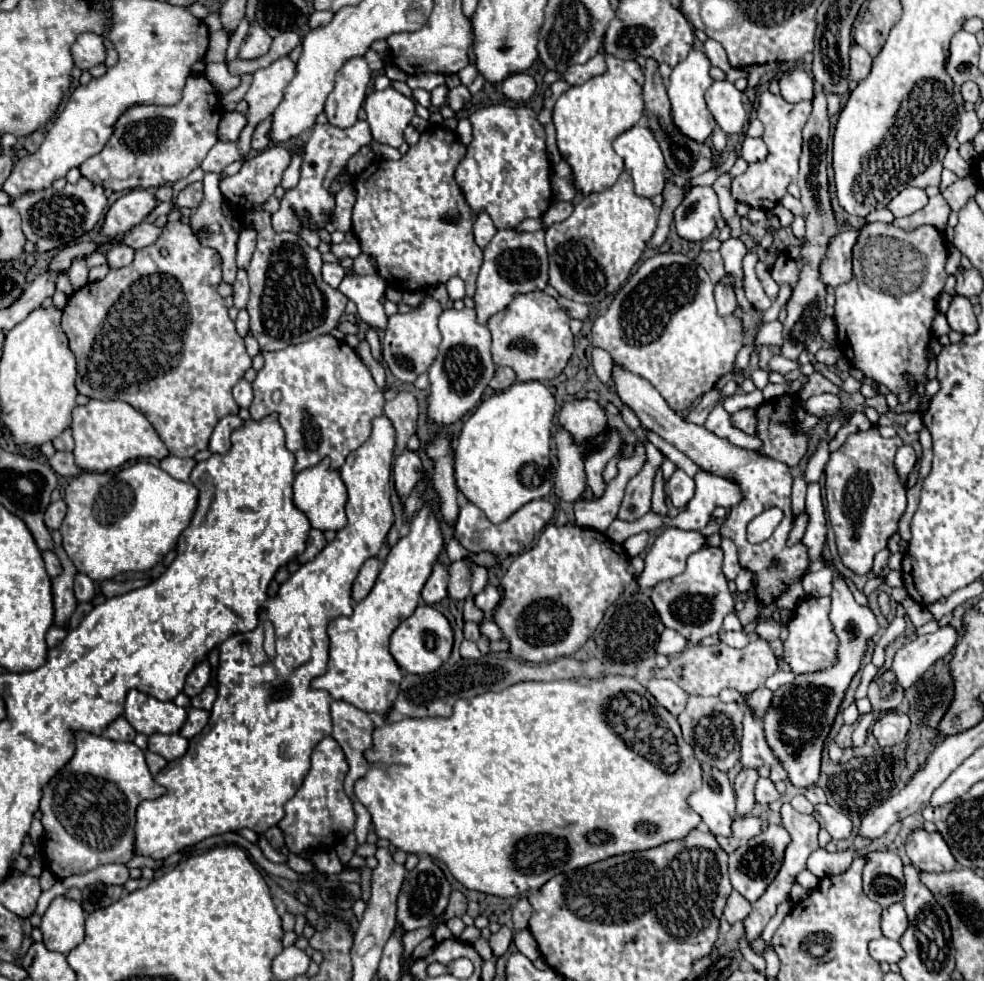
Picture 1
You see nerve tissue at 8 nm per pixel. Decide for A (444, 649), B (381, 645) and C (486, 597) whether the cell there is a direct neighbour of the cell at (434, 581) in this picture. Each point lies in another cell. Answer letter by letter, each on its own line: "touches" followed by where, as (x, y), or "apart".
A: touches (427, 603)
B: touches (426, 581)
C: apart

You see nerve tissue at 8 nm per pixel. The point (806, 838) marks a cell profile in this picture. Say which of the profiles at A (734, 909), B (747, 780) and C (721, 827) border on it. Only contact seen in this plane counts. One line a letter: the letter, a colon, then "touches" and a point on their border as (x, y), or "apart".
A: touches (749, 914)
B: apart
C: apart

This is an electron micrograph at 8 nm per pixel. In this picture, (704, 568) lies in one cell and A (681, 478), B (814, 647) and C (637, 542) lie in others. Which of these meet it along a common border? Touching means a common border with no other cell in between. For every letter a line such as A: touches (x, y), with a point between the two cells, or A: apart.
A: apart
B: apart
C: apart

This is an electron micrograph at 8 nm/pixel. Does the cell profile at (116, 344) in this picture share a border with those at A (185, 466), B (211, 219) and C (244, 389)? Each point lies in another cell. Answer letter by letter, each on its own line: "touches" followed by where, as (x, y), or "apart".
A: touches (181, 457)
B: touches (207, 247)
C: touches (232, 393)

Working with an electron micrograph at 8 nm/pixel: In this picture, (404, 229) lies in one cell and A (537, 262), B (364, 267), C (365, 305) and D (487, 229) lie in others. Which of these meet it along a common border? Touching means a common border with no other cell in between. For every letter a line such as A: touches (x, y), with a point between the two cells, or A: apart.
A: touches (478, 273)
B: touches (373, 259)
C: touches (382, 277)
D: touches (473, 234)

